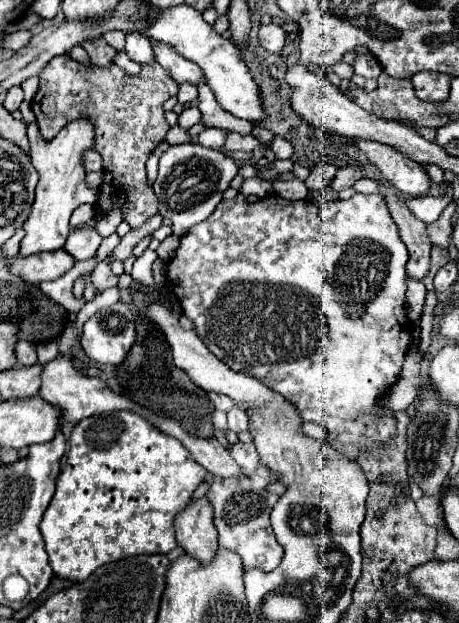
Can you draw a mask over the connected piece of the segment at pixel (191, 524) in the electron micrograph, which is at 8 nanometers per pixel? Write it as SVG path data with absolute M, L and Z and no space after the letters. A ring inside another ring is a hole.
M207 499L191 501L175 519L177 545L195 557L201 565L209 565L217 553L217 529L213 527L213 509Z

